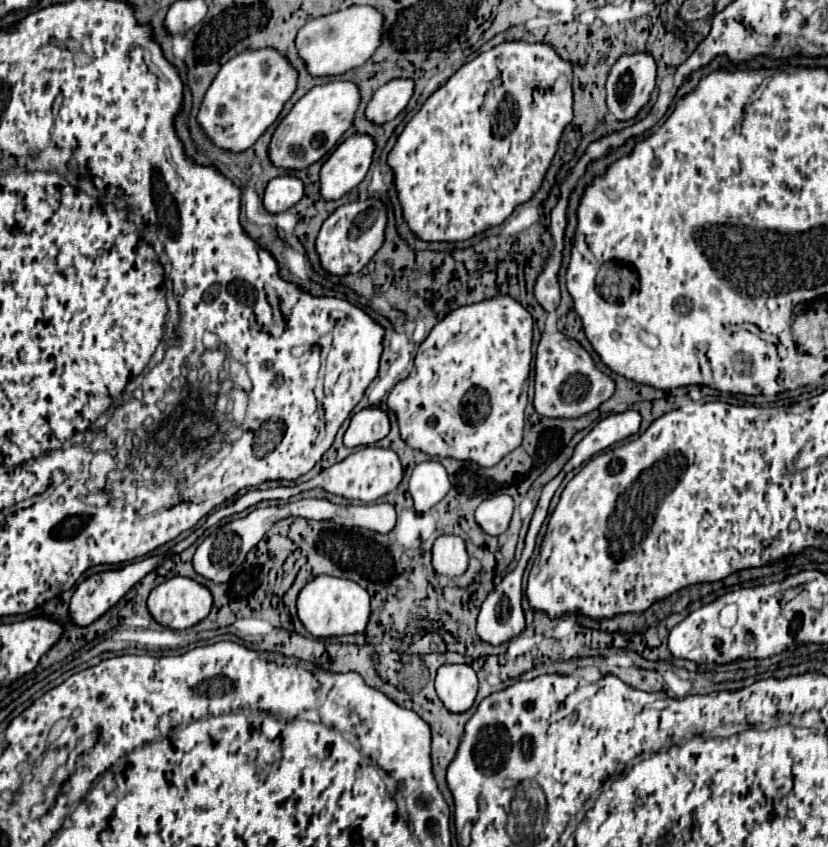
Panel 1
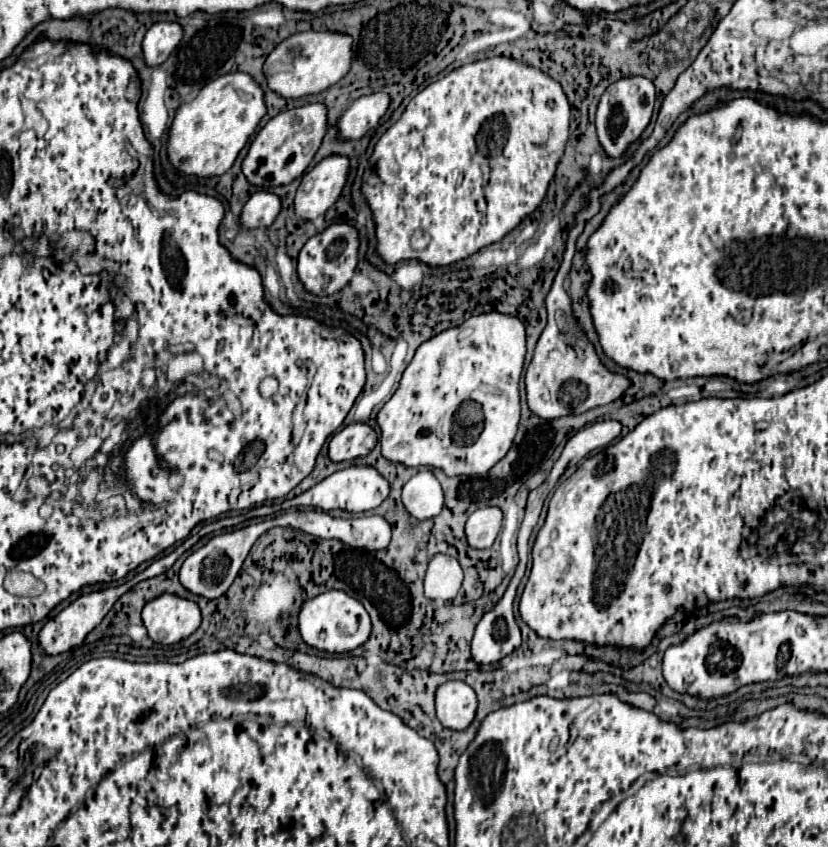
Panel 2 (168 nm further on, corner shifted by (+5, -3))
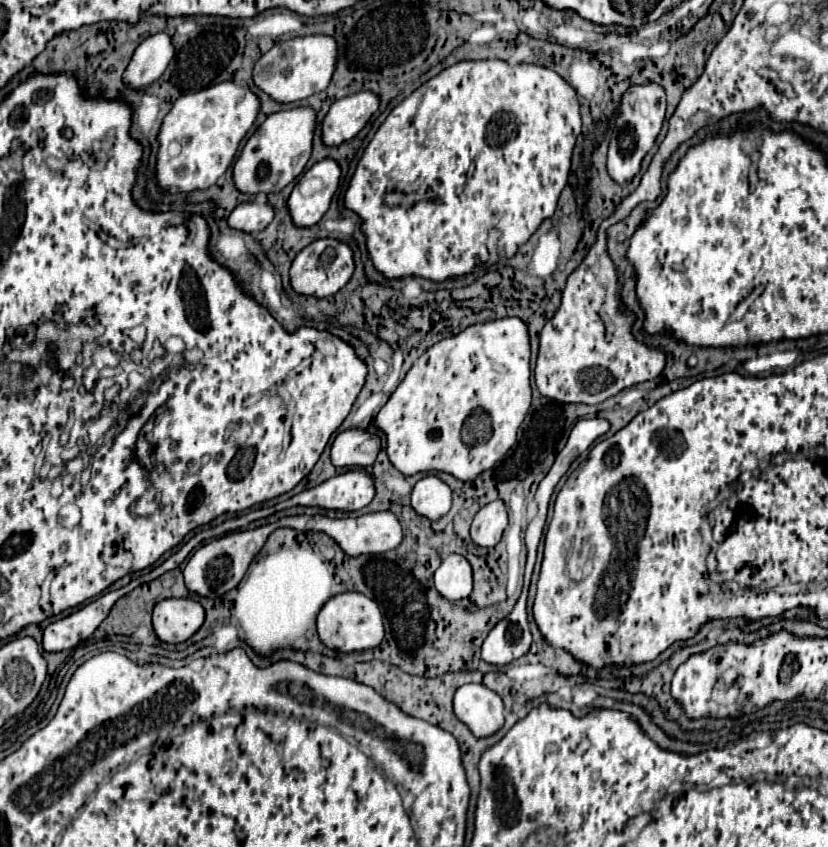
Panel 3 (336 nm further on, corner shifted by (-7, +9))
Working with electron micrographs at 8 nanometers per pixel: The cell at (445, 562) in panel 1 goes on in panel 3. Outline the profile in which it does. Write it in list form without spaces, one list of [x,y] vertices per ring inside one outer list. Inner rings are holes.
[[[453,553],[441,561],[441,567],[435,571],[435,589],[449,601],[459,601],[471,595],[471,565],[463,555]]]

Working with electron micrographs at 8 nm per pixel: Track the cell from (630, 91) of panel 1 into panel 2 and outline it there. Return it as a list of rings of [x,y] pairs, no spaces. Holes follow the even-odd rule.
[[[627,75],[619,81],[611,83],[605,93],[601,95],[601,101],[597,105],[597,135],[599,141],[609,157],[621,157],[629,143],[639,139],[643,129],[649,125],[655,105],[655,87],[653,81],[645,75]]]

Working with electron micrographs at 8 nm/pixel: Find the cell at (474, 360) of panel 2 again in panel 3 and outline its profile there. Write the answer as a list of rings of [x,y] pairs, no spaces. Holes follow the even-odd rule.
[[[505,317],[505,319],[495,319],[495,321],[489,321],[489,323],[483,323],[483,325],[471,325],[465,331],[461,331],[459,335],[449,337],[449,339],[441,339],[433,347],[429,347],[415,361],[415,365],[409,369],[405,379],[399,383],[395,393],[389,397],[389,401],[383,405],[383,409],[375,417],[375,427],[381,429],[385,433],[385,437],[387,437],[387,457],[393,463],[393,467],[399,469],[407,477],[415,475],[415,473],[437,471],[437,473],[449,473],[449,475],[457,477],[459,481],[473,481],[483,471],[491,469],[515,445],[517,429],[519,429],[519,425],[523,423],[523,419],[525,419],[525,415],[529,411],[529,405],[531,405],[531,367],[529,367],[529,355],[531,355],[531,351],[529,351],[527,325],[519,317]]]

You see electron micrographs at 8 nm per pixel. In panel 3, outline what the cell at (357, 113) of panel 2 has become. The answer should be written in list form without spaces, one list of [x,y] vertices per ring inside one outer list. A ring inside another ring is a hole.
[[[361,91],[357,95],[347,95],[335,101],[321,123],[323,145],[335,147],[347,139],[353,139],[371,119],[377,107],[377,95],[371,91]]]

